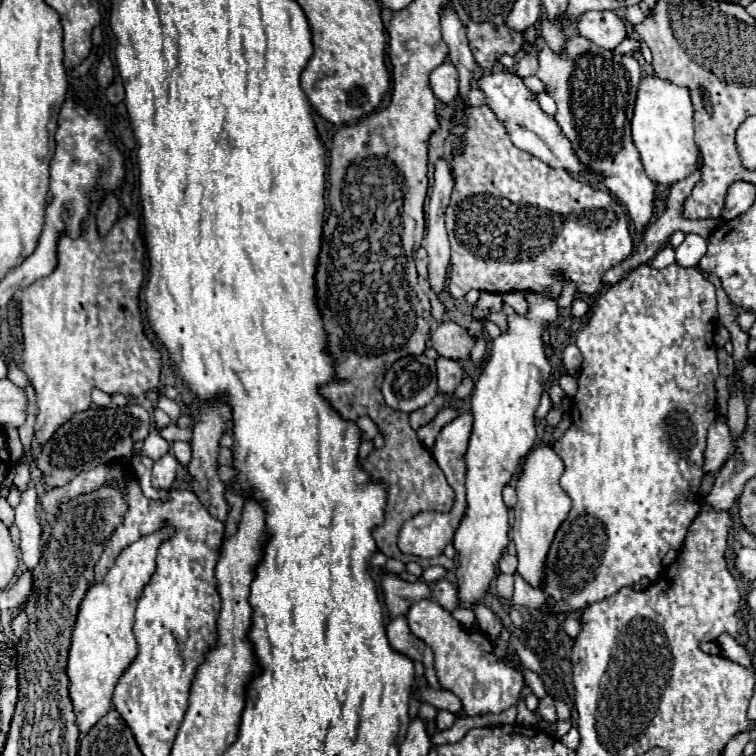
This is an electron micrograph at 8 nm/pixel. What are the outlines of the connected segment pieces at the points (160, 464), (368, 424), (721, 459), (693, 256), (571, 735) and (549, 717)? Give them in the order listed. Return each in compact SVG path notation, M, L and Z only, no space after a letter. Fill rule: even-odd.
M170 454L162 456L160 460L154 462L152 486L156 490L168 490L174 484L174 480L176 480L176 470L178 470L178 460L172 458Z
M368 416L358 418L358 420L356 420L356 426L360 428L360 432L362 432L362 438L364 438L364 440L372 440L372 438L378 434L376 424L374 424L374 422L372 422Z
M716 420L708 430L708 446L704 452L704 474L718 474L732 452L732 436L726 422Z
M688 234L686 240L676 248L676 262L680 266L696 266L706 254L708 240L698 234Z
M572 727L568 733L560 738L560 741L567 747L572 750L576 750L579 742L580 735L576 727Z
M546 696L538 702L538 710L536 710L546 722L554 722L556 720L556 708L554 708L554 700L552 696Z

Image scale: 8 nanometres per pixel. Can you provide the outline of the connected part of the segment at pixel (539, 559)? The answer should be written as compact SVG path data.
M550 446L534 448L524 464L522 474L516 480L516 494L518 504L514 508L514 526L512 526L512 540L516 544L518 552L518 574L532 586L542 588L546 578L546 558L550 544L554 540L556 530L566 520L572 500L570 496L560 488L560 476L562 476L564 464L558 458L558 454Z

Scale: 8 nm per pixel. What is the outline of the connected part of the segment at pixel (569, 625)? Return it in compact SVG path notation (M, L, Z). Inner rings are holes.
M567 616L565 618L564 629L565 629L566 634L571 639L575 639L578 636L578 634L581 630L581 627L582 627L582 625L581 625L580 619L573 618L570 616Z

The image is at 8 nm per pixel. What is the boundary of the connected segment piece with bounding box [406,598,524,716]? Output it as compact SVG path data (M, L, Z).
M424 598L416 600L406 614L410 632L424 640L432 652L434 652L434 668L438 682L444 690L454 692L464 706L464 714L468 716L478 716L478 714L488 714L488 712L502 712L510 708L524 686L524 678L518 670L508 668L498 662L492 642L488 636L482 632L472 632L462 628L460 622L456 622L448 610L440 608L434 600Z

